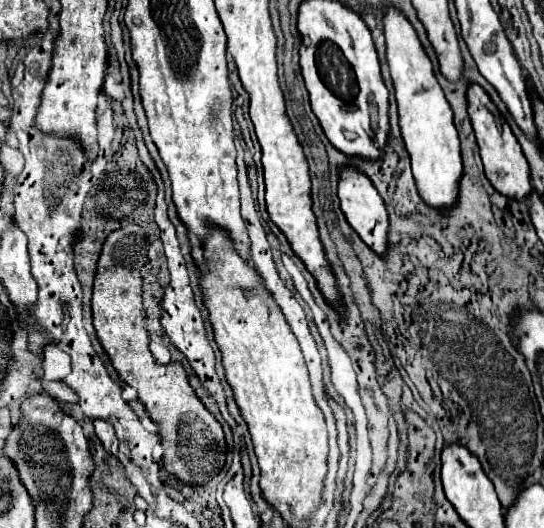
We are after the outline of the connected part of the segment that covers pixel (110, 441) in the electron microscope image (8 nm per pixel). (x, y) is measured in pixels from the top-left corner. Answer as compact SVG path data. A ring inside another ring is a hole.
M95 419L93 425L95 425L95 433L97 433L97 437L101 439L103 447L105 447L111 455L117 455L117 445L119 445L119 441L117 441L117 435L115 435L113 425L107 423L107 421L103 421L103 419Z

